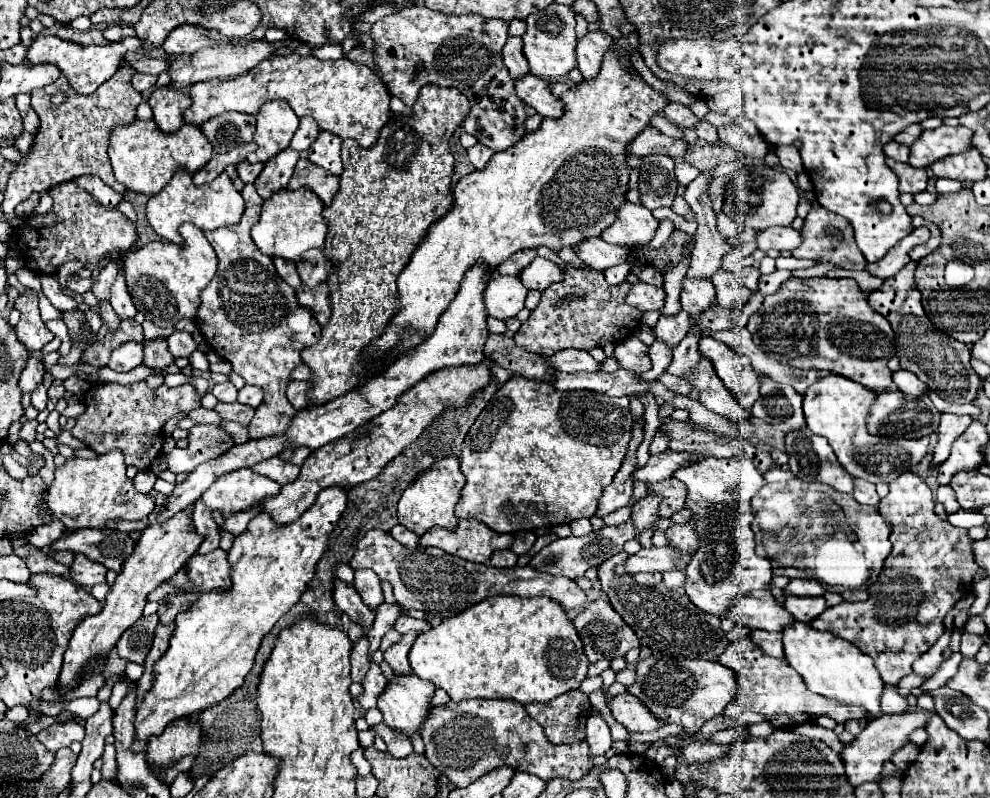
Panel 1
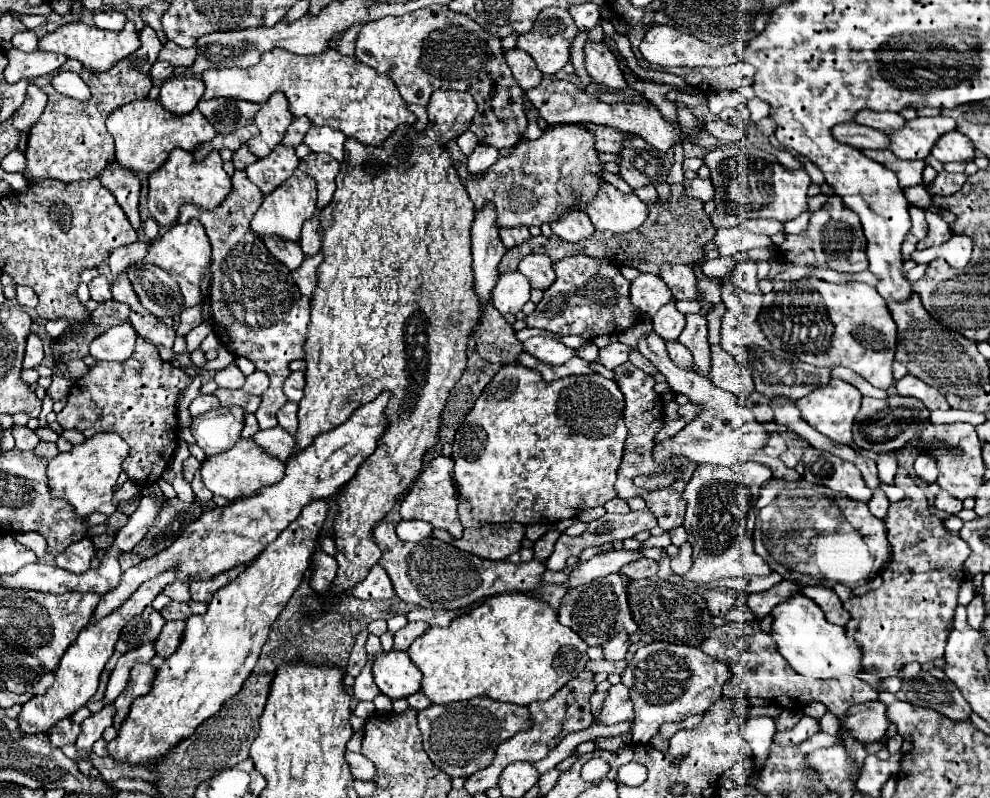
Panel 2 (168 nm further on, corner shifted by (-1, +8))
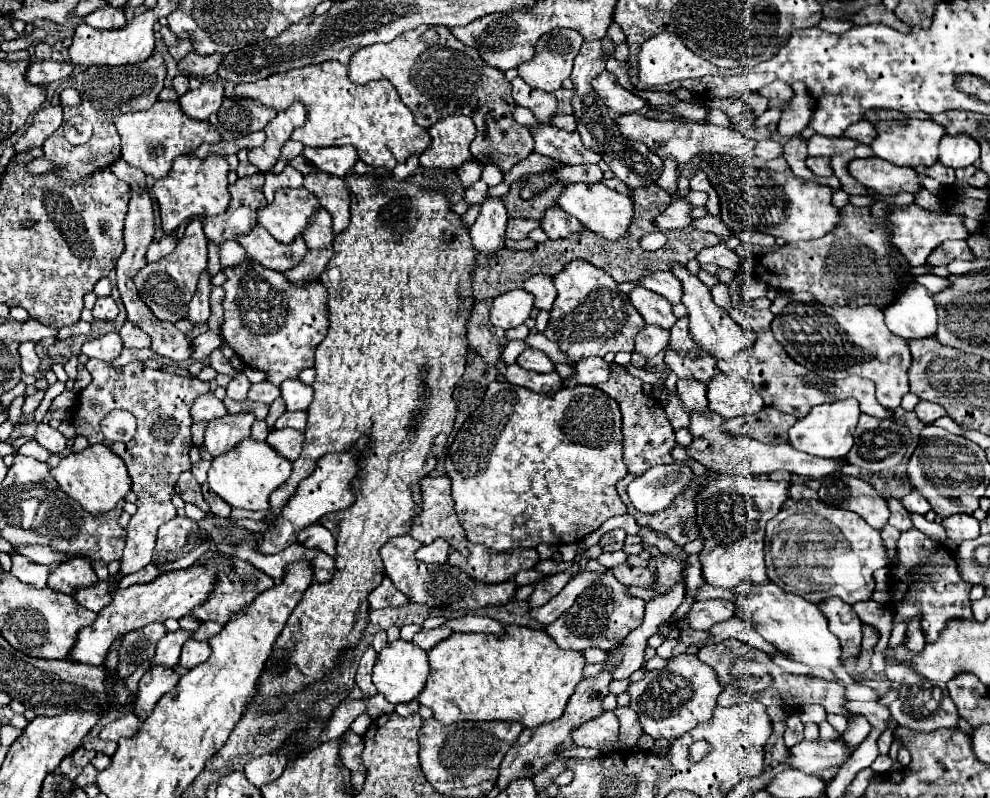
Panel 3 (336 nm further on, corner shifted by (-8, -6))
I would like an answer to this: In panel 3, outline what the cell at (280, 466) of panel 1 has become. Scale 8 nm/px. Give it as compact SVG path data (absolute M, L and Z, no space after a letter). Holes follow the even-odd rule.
M283 428L283 430L271 430L267 436L267 444L273 446L277 452L283 452L287 460L297 460L301 446L303 446L303 434L293 430L293 428Z

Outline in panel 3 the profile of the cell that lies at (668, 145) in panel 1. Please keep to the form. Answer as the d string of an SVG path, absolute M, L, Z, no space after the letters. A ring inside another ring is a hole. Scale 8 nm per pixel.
M541 124L537 128L529 128L535 138L535 152L547 158L555 158L565 164L597 164L601 154L585 148L577 132L565 132L551 124Z

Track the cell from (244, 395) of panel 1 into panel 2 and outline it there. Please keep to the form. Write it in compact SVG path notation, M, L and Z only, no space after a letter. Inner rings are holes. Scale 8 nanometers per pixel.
M256 370L254 374L250 374L248 378L246 378L246 384L242 386L242 390L244 392L248 392L248 394L254 394L254 396L262 396L264 394L264 390L268 388L268 376L266 374L262 374L260 370Z

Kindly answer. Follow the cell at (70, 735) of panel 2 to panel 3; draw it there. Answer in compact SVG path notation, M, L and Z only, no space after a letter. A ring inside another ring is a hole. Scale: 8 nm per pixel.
M77 748L77 752L65 756L65 760L61 762L59 770L61 770L61 774L63 774L65 778L75 780L77 774L79 774L79 772L93 760L93 756L95 756L93 750L89 752L89 750L85 750L85 748Z

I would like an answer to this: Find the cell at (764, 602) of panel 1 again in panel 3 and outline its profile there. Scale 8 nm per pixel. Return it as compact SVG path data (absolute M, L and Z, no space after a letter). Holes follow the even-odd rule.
M699 600L687 612L687 622L693 630L709 630L713 624L729 620L731 612L731 600Z

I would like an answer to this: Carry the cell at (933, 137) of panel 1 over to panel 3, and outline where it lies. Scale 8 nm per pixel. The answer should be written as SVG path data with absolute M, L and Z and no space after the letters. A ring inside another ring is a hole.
M887 120L877 122L877 136L871 142L871 150L877 158L883 158L897 166L915 166L925 164L931 166L937 160L937 146L941 136L945 136L945 128L935 124L933 120Z

